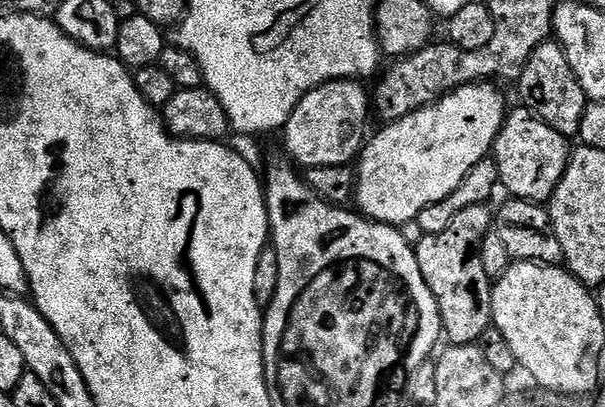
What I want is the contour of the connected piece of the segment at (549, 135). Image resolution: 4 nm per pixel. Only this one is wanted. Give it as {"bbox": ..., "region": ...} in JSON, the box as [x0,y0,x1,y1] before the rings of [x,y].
{"bbox":[492,107,572,203],"region":[[[525,107],[511,108],[496,135],[492,160],[498,168],[501,188],[506,188],[511,198],[520,201],[546,203],[558,189],[566,168],[572,165],[571,142],[548,124],[542,122],[532,110]]]}

